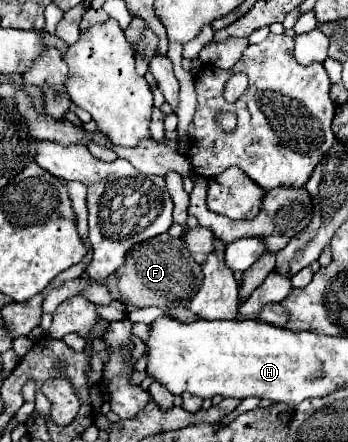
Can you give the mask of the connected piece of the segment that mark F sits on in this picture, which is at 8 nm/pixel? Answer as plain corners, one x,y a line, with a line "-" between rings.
162,233
158,237
134,245
126,253
124,265
106,279
106,287
112,299
118,299
134,307
156,305
162,307
164,311
172,311
178,305
186,307
200,289
200,283
202,283
202,265
196,263
192,255
188,255
188,249
184,247
182,239
170,237
168,233

